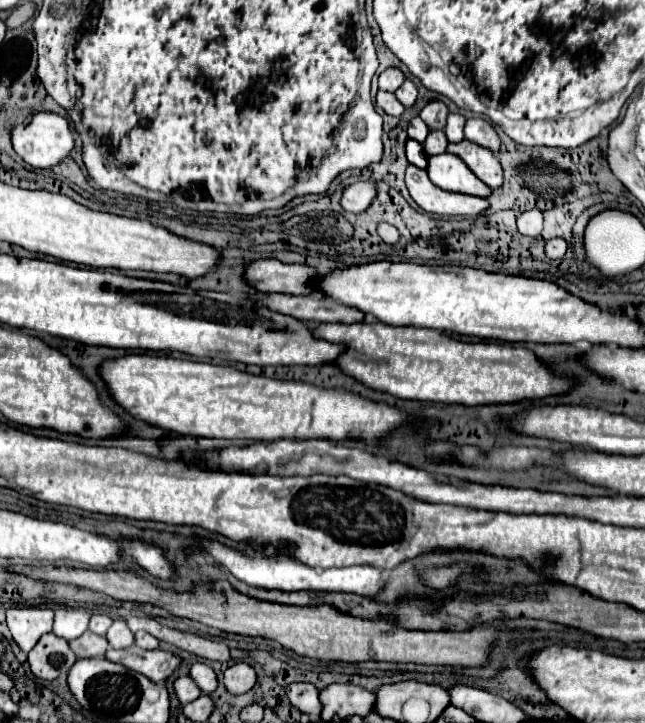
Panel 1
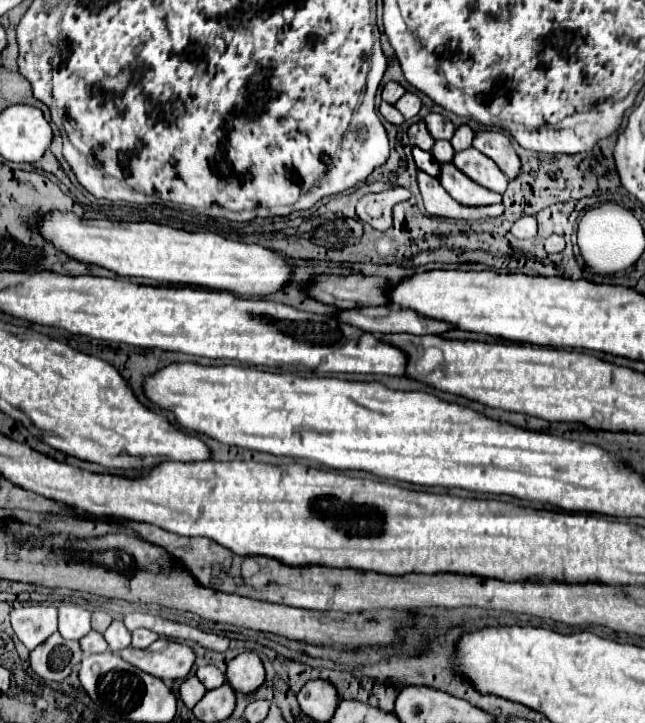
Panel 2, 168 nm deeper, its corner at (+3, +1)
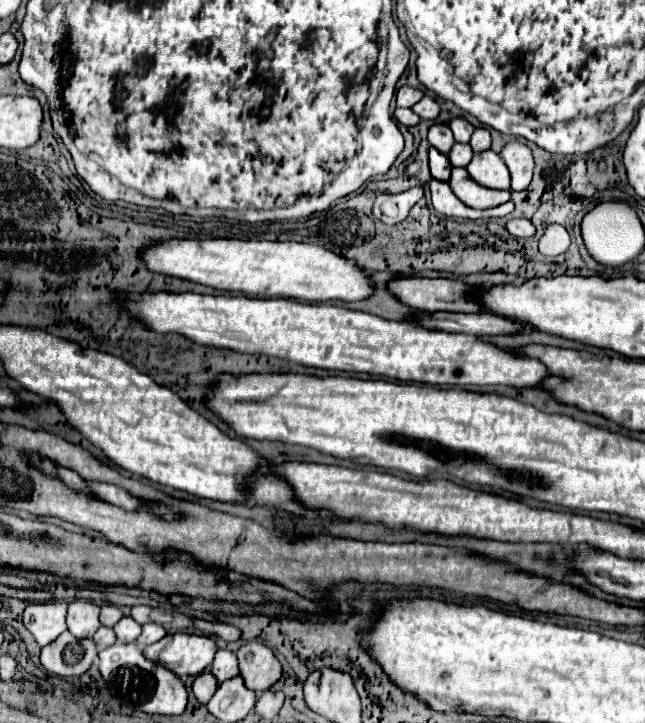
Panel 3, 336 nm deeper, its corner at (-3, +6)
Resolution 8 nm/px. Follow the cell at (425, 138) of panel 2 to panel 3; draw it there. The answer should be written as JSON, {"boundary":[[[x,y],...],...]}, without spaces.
{"boundary":[[[433,124],[429,128],[429,144],[435,146],[441,154],[449,154],[449,150],[455,144],[451,128],[447,124]]]}

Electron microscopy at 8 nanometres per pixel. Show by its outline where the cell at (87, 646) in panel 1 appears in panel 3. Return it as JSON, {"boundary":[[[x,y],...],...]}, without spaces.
{"boundary":[[[101,626],[101,628],[95,632],[93,640],[95,640],[95,644],[97,644],[99,648],[107,648],[107,646],[111,646],[111,644],[117,642],[113,628],[105,628],[105,626]]]}

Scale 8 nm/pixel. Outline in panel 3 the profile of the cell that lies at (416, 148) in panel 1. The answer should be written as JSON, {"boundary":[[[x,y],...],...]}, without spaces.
{"boundary":[[[431,148],[429,150],[429,166],[431,166],[431,176],[435,180],[441,180],[441,182],[447,182],[449,176],[451,176],[451,162],[445,154],[441,154],[439,150]]]}

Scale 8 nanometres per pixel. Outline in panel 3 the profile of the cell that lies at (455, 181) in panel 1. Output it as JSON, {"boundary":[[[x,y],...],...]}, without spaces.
{"boundary":[[[453,168],[449,186],[463,204],[467,204],[469,208],[477,208],[477,210],[495,208],[511,198],[511,192],[507,192],[507,190],[491,190],[491,188],[483,188],[483,186],[475,184],[469,178],[465,168]]]}

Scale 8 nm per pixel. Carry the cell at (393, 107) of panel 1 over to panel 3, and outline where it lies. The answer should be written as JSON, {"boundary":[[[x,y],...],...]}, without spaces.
{"boundary":[[[397,108],[395,118],[405,126],[417,126],[421,122],[421,118],[413,110],[407,110],[407,108]]]}

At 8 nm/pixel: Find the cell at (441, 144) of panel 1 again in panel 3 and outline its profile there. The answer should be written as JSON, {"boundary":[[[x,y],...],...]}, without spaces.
{"boundary":[[[455,144],[449,152],[449,160],[453,166],[459,166],[459,168],[467,168],[467,164],[471,162],[473,158],[473,150],[469,144]]]}

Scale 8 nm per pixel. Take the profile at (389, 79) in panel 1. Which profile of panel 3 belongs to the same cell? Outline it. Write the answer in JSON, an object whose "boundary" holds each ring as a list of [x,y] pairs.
{"boundary":[[[401,86],[399,92],[397,92],[397,106],[399,108],[411,108],[415,106],[425,94],[417,88],[411,88],[411,86]]]}

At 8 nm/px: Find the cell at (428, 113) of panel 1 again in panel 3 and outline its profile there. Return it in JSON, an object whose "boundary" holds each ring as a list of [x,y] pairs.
{"boundary":[[[453,118],[453,120],[449,122],[449,126],[451,126],[451,132],[453,132],[455,140],[461,142],[461,144],[467,144],[467,142],[471,140],[473,130],[475,130],[465,118]]]}

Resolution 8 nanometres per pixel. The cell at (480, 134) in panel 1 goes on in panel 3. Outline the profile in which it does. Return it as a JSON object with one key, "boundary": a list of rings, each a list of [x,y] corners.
{"boundary":[[[509,142],[501,152],[503,162],[511,172],[511,190],[521,192],[531,184],[533,156],[531,150],[521,142]]]}

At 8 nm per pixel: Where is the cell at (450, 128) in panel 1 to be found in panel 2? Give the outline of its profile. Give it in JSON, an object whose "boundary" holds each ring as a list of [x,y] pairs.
{"boundary":[[[459,125],[453,133],[453,137],[449,139],[449,143],[453,145],[455,151],[471,147],[471,141],[473,141],[473,129],[469,125]]]}

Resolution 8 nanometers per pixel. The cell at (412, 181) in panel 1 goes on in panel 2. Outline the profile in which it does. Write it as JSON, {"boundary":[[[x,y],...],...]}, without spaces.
{"boundary":[[[417,171],[417,185],[423,197],[423,205],[429,215],[445,217],[445,219],[489,219],[499,217],[503,213],[503,205],[485,205],[485,207],[467,207],[457,203],[437,181],[437,177],[429,177],[427,173]]]}

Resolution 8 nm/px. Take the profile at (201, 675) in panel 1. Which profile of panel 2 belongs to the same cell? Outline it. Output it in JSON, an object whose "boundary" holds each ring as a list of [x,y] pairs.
{"boundary":[[[203,665],[197,669],[197,679],[205,685],[205,689],[217,689],[219,685],[225,683],[225,677],[223,673],[215,667],[215,665]]]}

